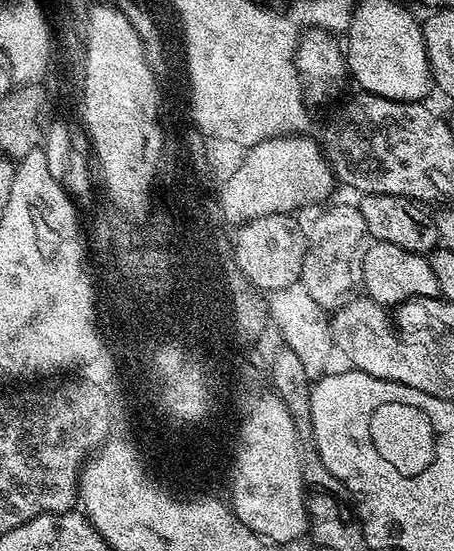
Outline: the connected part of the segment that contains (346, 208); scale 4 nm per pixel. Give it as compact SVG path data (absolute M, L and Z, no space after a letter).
M354 203L335 204L332 208L324 207L319 217L312 222L307 232L307 249L303 259L303 274L301 281L309 292L309 297L326 310L340 308L348 304L350 300L363 288L363 267L365 266L365 254L373 243L369 234L369 226L365 226L365 218L361 218L361 210Z

